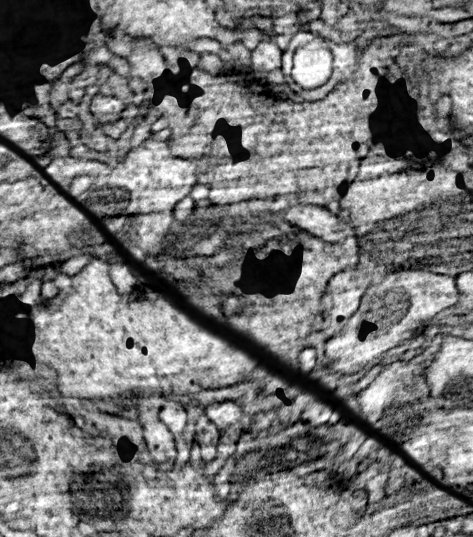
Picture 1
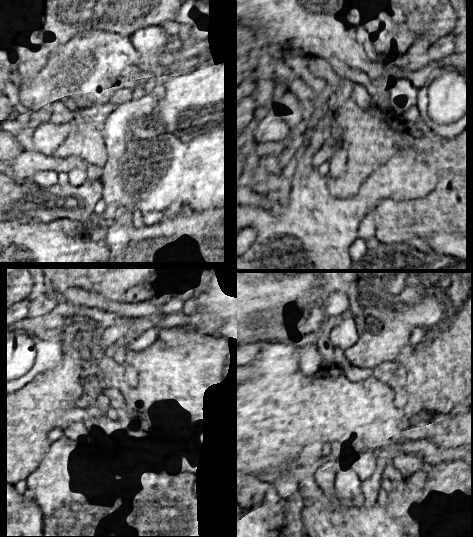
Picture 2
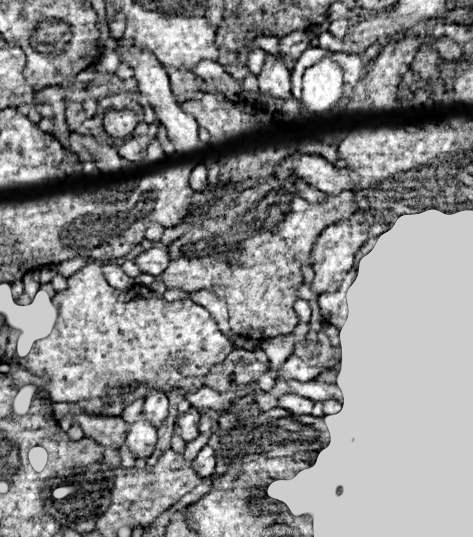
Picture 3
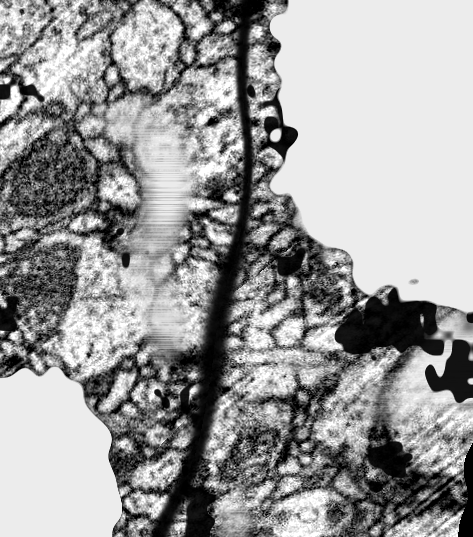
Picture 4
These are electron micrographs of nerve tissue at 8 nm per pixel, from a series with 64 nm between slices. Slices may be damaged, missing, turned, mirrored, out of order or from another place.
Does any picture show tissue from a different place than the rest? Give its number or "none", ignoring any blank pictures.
4

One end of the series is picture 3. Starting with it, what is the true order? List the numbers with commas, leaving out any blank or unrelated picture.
3, 1, 2

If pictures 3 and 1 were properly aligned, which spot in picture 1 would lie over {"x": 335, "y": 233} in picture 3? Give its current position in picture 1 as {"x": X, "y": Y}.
{"x": 343, "y": 279}

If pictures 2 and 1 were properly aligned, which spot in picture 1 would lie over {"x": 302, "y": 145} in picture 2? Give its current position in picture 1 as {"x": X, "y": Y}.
{"x": 138, "y": 115}

